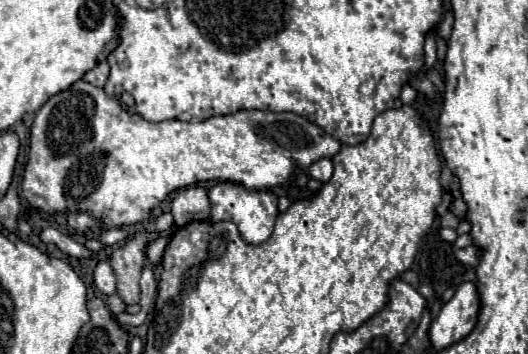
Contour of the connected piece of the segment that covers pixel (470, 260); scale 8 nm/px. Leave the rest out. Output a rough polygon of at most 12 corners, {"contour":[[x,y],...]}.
{"contour":[[474,246],[456,250],[454,256],[464,266],[478,264],[478,250]]}

